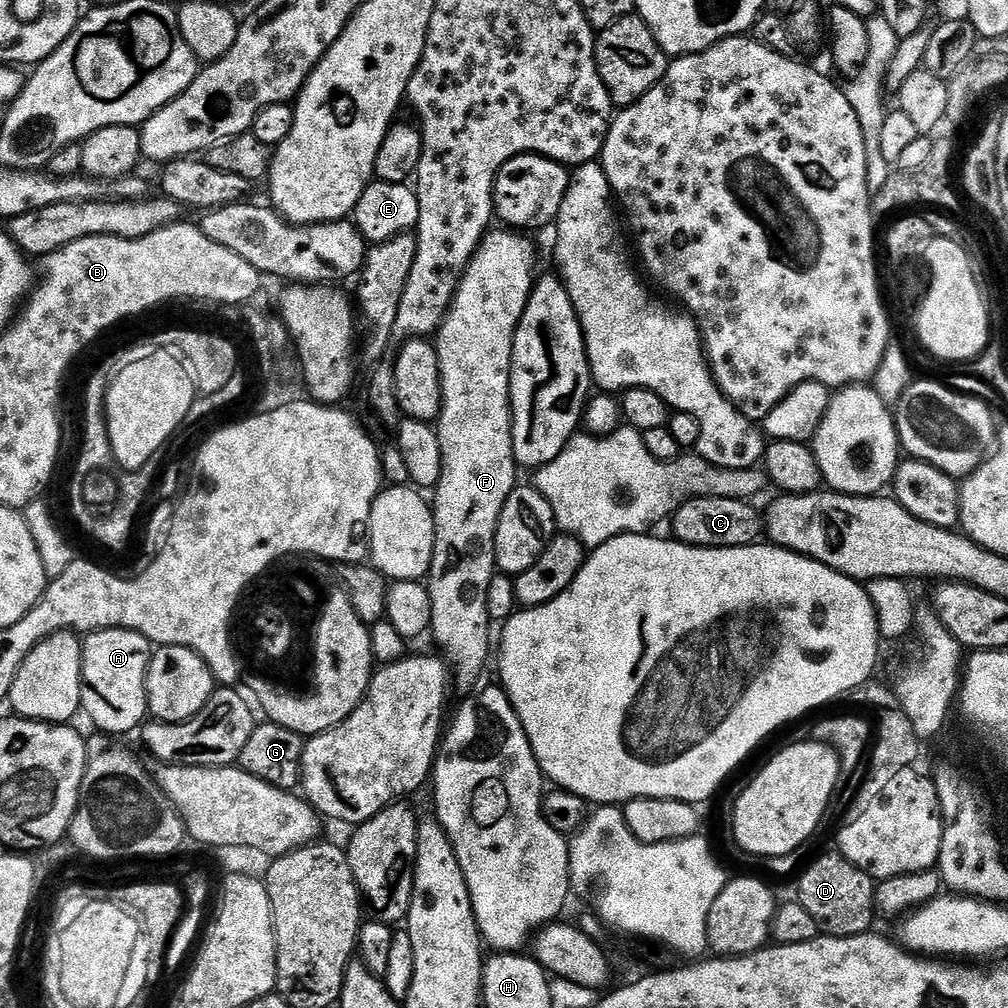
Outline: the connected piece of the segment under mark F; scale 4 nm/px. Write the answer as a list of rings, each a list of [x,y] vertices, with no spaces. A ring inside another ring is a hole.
[[[492,230],[485,235],[480,242],[480,248],[472,261],[468,263],[468,269],[464,272],[464,279],[460,281],[456,297],[452,299],[452,307],[448,309],[448,314],[444,318],[434,336],[436,353],[440,359],[440,389],[444,392],[444,405],[440,407],[438,417],[438,431],[440,433],[440,445],[442,446],[442,460],[444,462],[444,472],[440,475],[440,483],[434,489],[434,515],[436,517],[436,555],[435,563],[431,570],[431,579],[435,579],[434,586],[431,585],[432,594],[432,626],[431,635],[436,635],[436,640],[440,643],[439,651],[448,654],[447,659],[453,665],[457,664],[461,668],[460,676],[466,683],[472,684],[476,676],[472,672],[480,672],[484,668],[484,663],[490,660],[490,654],[484,650],[484,640],[490,636],[488,629],[488,590],[492,584],[494,574],[497,573],[496,567],[496,534],[497,524],[500,521],[500,511],[507,498],[517,487],[519,467],[514,454],[514,442],[512,441],[512,391],[510,390],[510,380],[512,378],[512,351],[514,350],[514,334],[520,325],[528,299],[532,293],[532,285],[536,272],[536,248],[524,236],[519,236],[519,231],[504,230],[508,232],[496,232]]]

